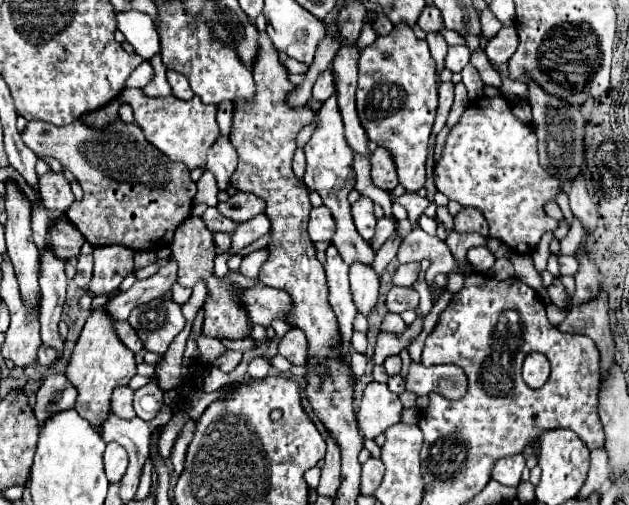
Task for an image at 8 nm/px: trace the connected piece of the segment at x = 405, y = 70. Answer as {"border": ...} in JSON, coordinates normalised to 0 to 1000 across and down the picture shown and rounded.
{"border":[[[650,50],[625,53],[618,69],[603,69],[593,89],[574,101],[568,228],[583,275],[622,303],[634,362],[647,382],[663,382],[676,366],[676,319],[695,216],[695,172],[695,129],[679,81],[663,77]]]}

